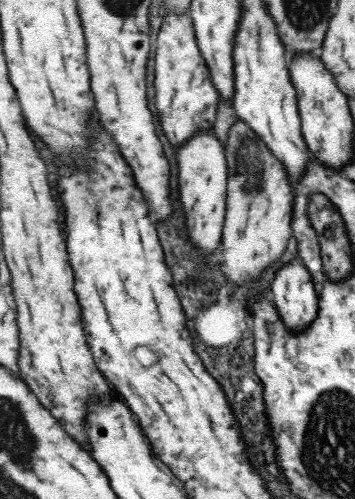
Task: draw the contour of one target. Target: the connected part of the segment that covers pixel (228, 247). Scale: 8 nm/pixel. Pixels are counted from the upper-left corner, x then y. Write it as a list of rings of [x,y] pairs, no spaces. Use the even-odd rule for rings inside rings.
[[[239,121],[231,127],[229,142],[226,148],[228,157],[228,208],[226,211],[226,225],[224,226],[224,240],[221,246],[223,256],[223,270],[235,282],[251,282],[257,278],[265,268],[269,268],[275,260],[279,260],[291,240],[293,234],[294,204],[296,188],[291,184],[289,171],[285,163],[273,155],[267,143],[257,136],[257,132],[249,124]]]

